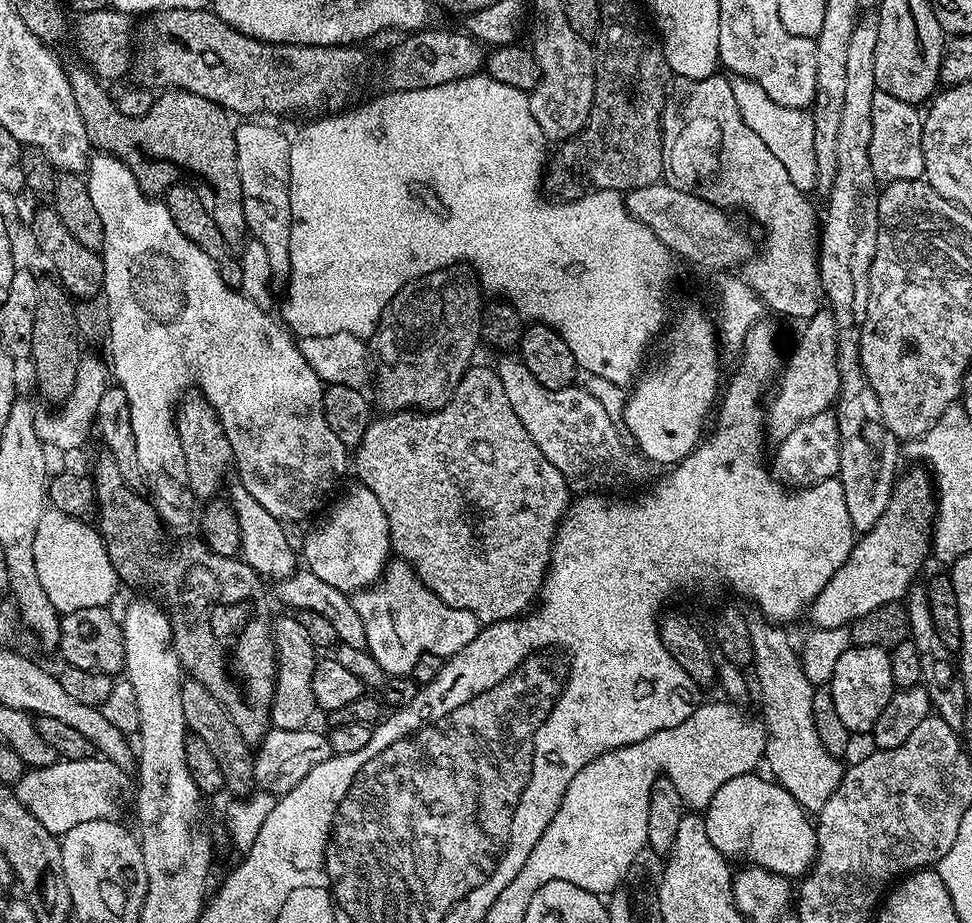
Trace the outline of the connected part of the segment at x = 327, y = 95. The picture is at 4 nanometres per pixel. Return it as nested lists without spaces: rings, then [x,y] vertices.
[[[208,8],[162,10],[151,13],[145,20],[148,21],[138,28],[139,35],[140,32],[144,35],[144,49],[138,52],[143,83],[160,90],[180,88],[198,94],[240,118],[256,118],[259,112],[273,112],[276,116],[284,116],[287,112],[339,114],[349,107],[348,99],[352,96],[356,75],[364,68],[364,52],[360,49],[363,47],[262,42],[234,30],[234,26],[222,22],[222,18]]]

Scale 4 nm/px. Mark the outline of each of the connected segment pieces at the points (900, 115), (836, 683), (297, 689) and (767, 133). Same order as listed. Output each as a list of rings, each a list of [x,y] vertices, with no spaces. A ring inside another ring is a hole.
[[[877,90],[874,94],[872,137],[870,138],[870,162],[877,181],[918,180],[923,177],[923,129],[924,122],[917,105],[907,104],[890,94]]]
[[[851,646],[834,666],[830,681],[834,706],[848,731],[853,734],[871,733],[872,727],[878,722],[882,710],[890,702],[894,685],[890,674],[889,649],[878,646]]]
[[[288,614],[274,624],[276,642],[276,688],[272,691],[272,728],[278,730],[298,730],[313,723],[312,715],[318,712],[314,698],[314,670],[318,659],[318,649],[310,642],[310,637],[295,615]]]
[[[733,79],[732,89],[734,102],[738,102],[738,110],[746,126],[750,126],[750,130],[754,130],[754,134],[758,134],[758,138],[766,142],[770,154],[774,154],[774,158],[778,158],[778,162],[786,166],[786,174],[790,174],[790,182],[794,182],[794,186],[798,186],[806,194],[811,193],[816,188],[817,177],[811,115],[799,108],[778,106],[778,102],[771,100],[762,90],[762,86],[758,86],[753,80]]]

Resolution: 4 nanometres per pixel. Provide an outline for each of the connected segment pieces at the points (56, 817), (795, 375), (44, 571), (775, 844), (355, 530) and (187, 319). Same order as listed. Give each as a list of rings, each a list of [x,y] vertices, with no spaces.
[[[89,758],[86,760],[61,760],[57,759],[56,763],[46,766],[45,768],[28,768],[24,775],[16,781],[14,787],[18,802],[50,830],[58,838],[62,838],[78,822],[94,822],[95,820],[115,820],[120,808],[120,795],[124,792],[124,772],[121,765],[110,762],[103,758]]]
[[[831,311],[815,312],[803,325],[800,337],[792,348],[792,357],[787,357],[779,377],[780,389],[772,400],[772,408],[766,412],[766,430],[779,442],[793,433],[802,422],[814,418],[814,414],[829,411],[835,405],[840,394],[840,375],[838,374],[838,342],[836,341],[836,323]]]
[[[46,514],[38,518],[38,534],[34,534],[34,566],[38,569],[38,580],[42,582],[47,597],[61,614],[112,604],[112,595],[118,585],[116,568],[106,554],[104,540],[91,523],[59,514]]]
[[[747,772],[738,778],[730,778],[726,786],[721,786],[718,794],[710,798],[708,807],[703,809],[702,815],[706,822],[706,835],[710,842],[714,842],[714,850],[718,850],[729,861],[744,860],[745,865],[753,868],[765,868],[779,876],[789,878],[803,877],[816,863],[816,826],[785,788],[767,775]]]
[[[359,482],[353,485],[349,492],[341,491],[331,501],[332,509],[325,514],[324,521],[305,538],[304,552],[302,548],[303,563],[304,560],[308,563],[305,564],[307,571],[318,574],[322,582],[349,594],[371,588],[379,580],[390,559],[392,547],[386,510],[382,510],[378,498],[374,498],[374,490]]]
[[[96,154],[88,161],[88,171],[86,173],[90,199],[94,202],[94,207],[98,209],[98,214],[102,218],[102,230],[104,231],[104,246],[102,249],[102,259],[104,262],[104,291],[103,299],[108,299],[108,352],[112,355],[110,359],[110,372],[115,383],[126,392],[126,402],[129,406],[130,426],[133,427],[134,442],[137,443],[137,466],[142,473],[143,479],[148,479],[148,488],[153,492],[151,495],[157,501],[164,500],[168,508],[159,509],[160,519],[165,525],[172,528],[184,528],[188,524],[188,515],[192,512],[194,497],[192,488],[188,484],[188,470],[186,468],[186,458],[182,450],[182,442],[176,433],[176,405],[178,401],[195,386],[200,395],[210,402],[210,406],[215,410],[216,417],[220,420],[222,430],[226,438],[230,438],[230,446],[234,457],[235,467],[240,468],[239,483],[254,498],[254,502],[259,502],[274,518],[281,522],[288,520],[304,520],[324,499],[337,491],[336,483],[344,476],[344,471],[350,468],[350,450],[334,435],[334,430],[324,417],[324,381],[310,370],[310,362],[302,358],[297,337],[279,319],[276,320],[271,315],[269,309],[260,308],[250,298],[246,298],[243,292],[237,290],[233,285],[228,284],[222,278],[218,266],[178,226],[174,226],[174,218],[170,218],[170,210],[164,204],[163,199],[153,198],[144,193],[135,181],[134,174],[116,156],[107,154]]]

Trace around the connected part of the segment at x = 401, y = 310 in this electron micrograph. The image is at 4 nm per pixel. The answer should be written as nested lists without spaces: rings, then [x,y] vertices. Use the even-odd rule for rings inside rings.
[[[453,266],[451,268],[439,268],[425,276],[419,276],[417,280],[411,280],[406,286],[402,286],[402,290],[398,290],[398,294],[394,294],[394,298],[386,306],[386,310],[382,314],[380,323],[376,325],[376,331],[370,337],[370,352],[374,357],[374,385],[376,384],[376,400],[375,403],[385,409],[388,414],[399,414],[409,410],[419,410],[422,412],[435,412],[437,408],[446,406],[446,402],[450,402],[450,398],[455,394],[460,380],[469,368],[473,367],[476,356],[476,347],[481,347],[482,337],[480,334],[480,318],[482,315],[482,289],[480,281],[476,278],[476,273],[468,266]]]

